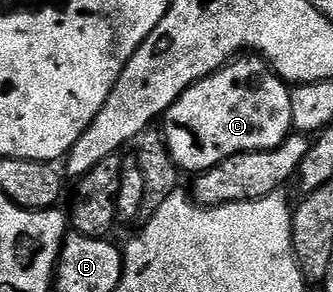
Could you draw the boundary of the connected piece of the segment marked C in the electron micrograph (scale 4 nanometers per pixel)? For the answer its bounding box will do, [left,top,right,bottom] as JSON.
[165,56,294,176]

